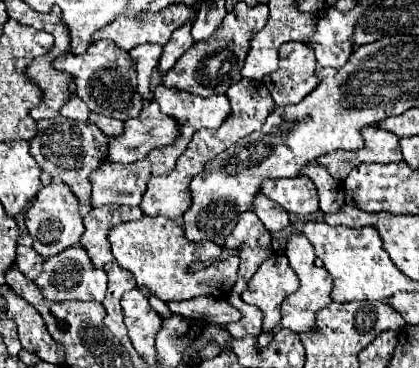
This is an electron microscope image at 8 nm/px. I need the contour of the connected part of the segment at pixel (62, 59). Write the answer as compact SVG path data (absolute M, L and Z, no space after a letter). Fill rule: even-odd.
M98 40L88 46L84 54L64 54L54 60L54 68L68 72L74 78L76 94L86 102L92 112L104 116L114 116L118 120L128 120L140 114L142 98L136 90L136 66L132 58L122 48L116 48L112 40Z

